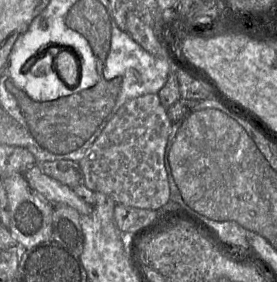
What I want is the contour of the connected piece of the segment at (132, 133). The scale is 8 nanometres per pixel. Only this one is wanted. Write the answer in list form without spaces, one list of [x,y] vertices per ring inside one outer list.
[[[158,94],[129,99],[78,162],[84,185],[93,192],[108,195],[116,204],[160,211],[170,200],[164,151],[171,126]]]

